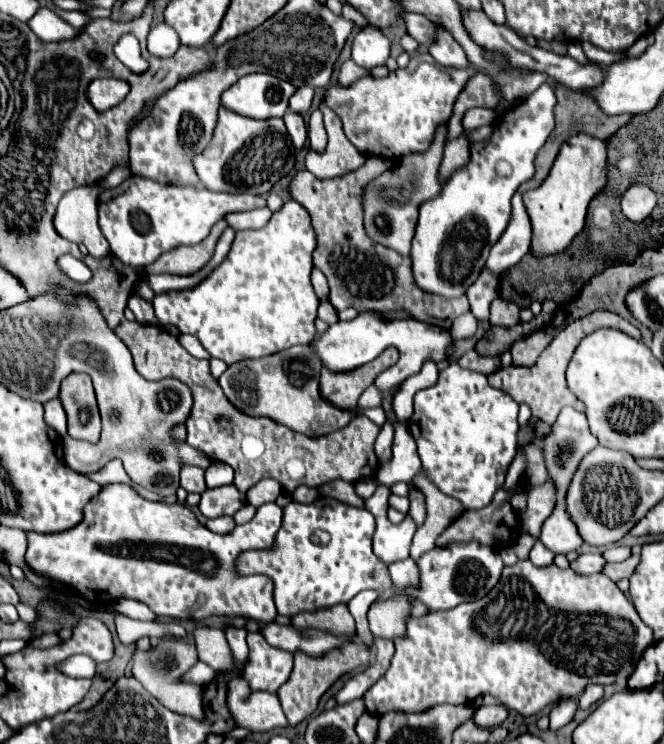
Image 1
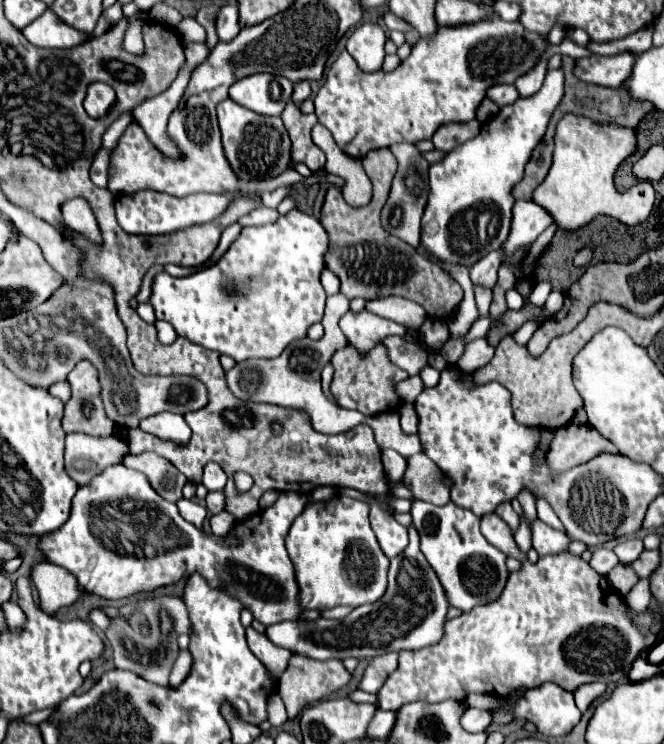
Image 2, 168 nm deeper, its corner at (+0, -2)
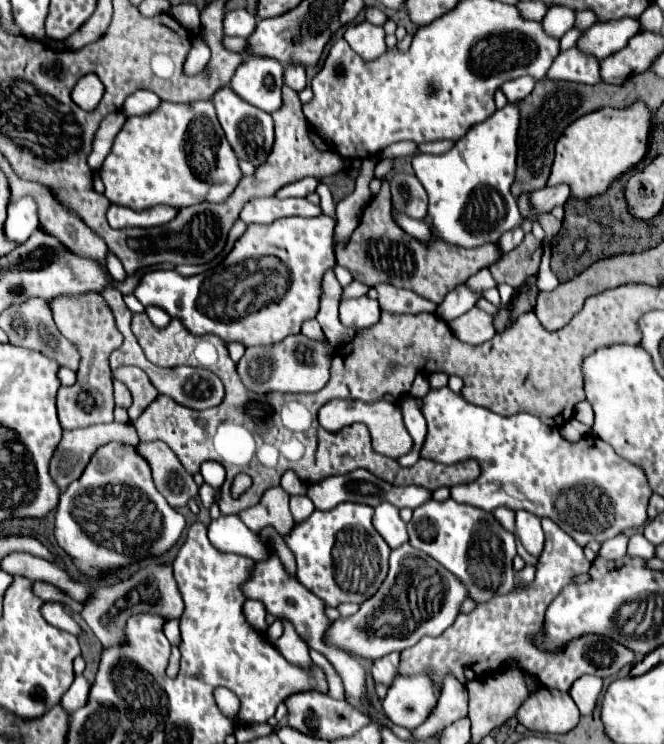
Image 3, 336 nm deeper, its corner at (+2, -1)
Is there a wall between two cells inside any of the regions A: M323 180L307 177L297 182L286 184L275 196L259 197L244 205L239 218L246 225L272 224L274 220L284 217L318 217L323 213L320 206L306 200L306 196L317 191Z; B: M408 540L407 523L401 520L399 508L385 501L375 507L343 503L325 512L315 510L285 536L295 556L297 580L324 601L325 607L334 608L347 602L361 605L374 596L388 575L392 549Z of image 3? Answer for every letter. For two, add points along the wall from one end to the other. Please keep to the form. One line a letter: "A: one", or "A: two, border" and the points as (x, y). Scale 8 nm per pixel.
A: two, border (275, 195), (280, 198), (305, 197)
B: two, border (374, 507), (371, 523), (379, 535), (392, 548)

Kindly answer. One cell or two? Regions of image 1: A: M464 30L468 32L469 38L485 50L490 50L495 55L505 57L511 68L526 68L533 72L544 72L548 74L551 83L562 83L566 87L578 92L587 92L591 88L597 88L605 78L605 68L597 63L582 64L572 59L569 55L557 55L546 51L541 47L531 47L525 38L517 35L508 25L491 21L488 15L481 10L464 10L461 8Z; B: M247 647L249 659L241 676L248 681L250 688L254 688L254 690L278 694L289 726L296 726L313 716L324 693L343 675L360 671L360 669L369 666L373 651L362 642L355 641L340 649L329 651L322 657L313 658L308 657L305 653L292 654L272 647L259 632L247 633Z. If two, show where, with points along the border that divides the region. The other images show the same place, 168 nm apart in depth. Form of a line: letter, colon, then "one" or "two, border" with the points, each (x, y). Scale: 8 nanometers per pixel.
A: one
B: two, border (293, 654), (290, 674), (276, 690), (277, 692)

